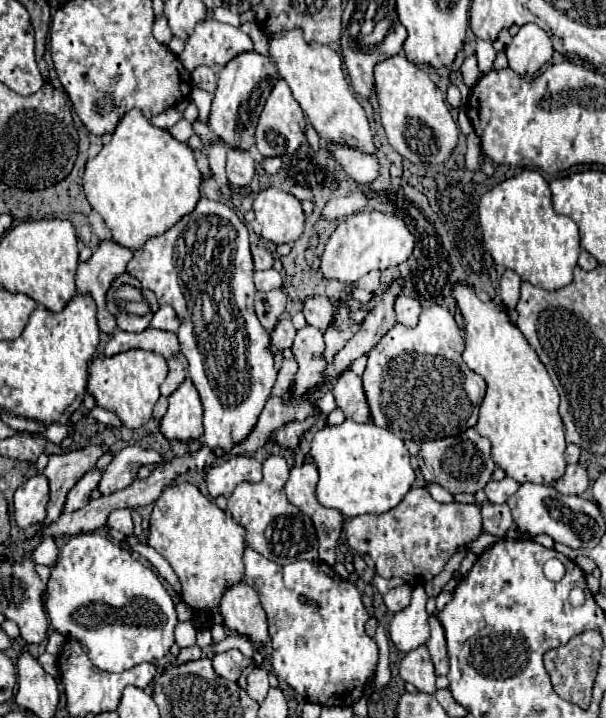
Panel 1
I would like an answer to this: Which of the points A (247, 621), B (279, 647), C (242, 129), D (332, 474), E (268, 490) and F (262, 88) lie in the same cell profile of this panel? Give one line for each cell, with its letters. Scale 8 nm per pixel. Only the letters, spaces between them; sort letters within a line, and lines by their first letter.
A
B
C F
D
E

